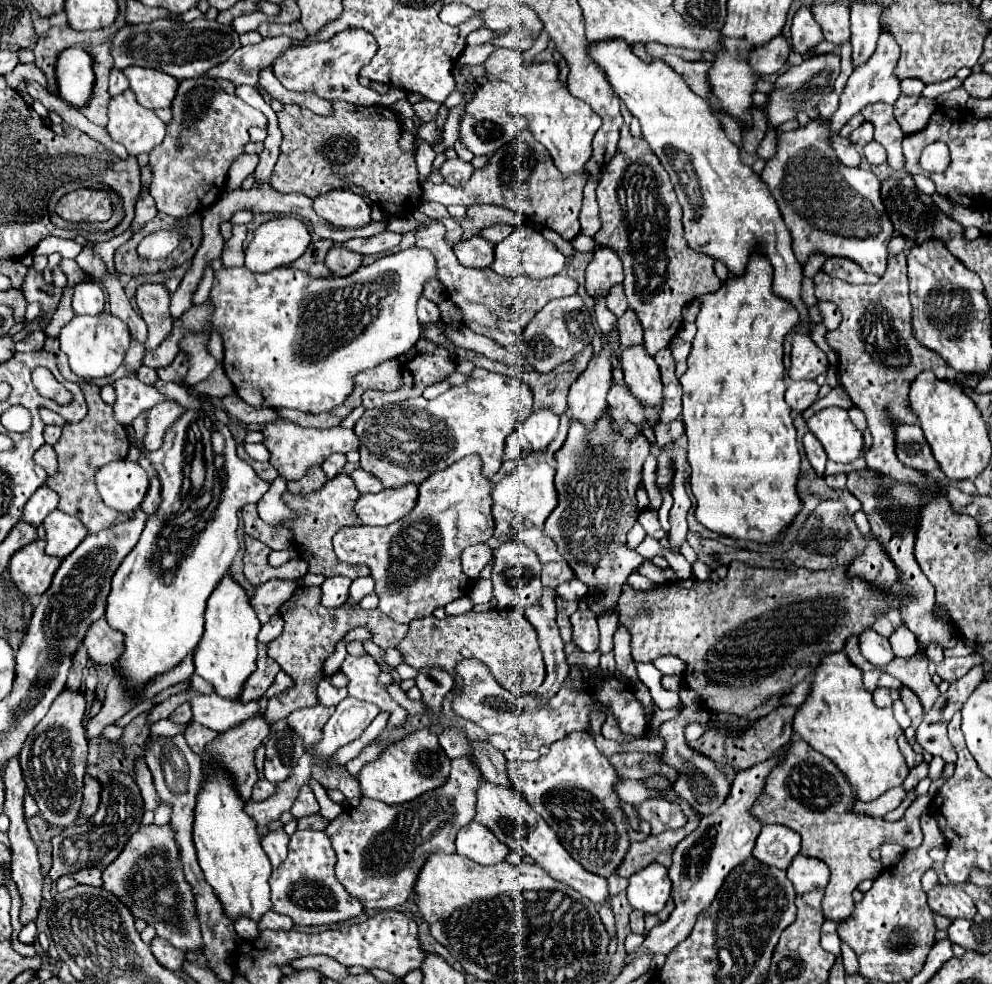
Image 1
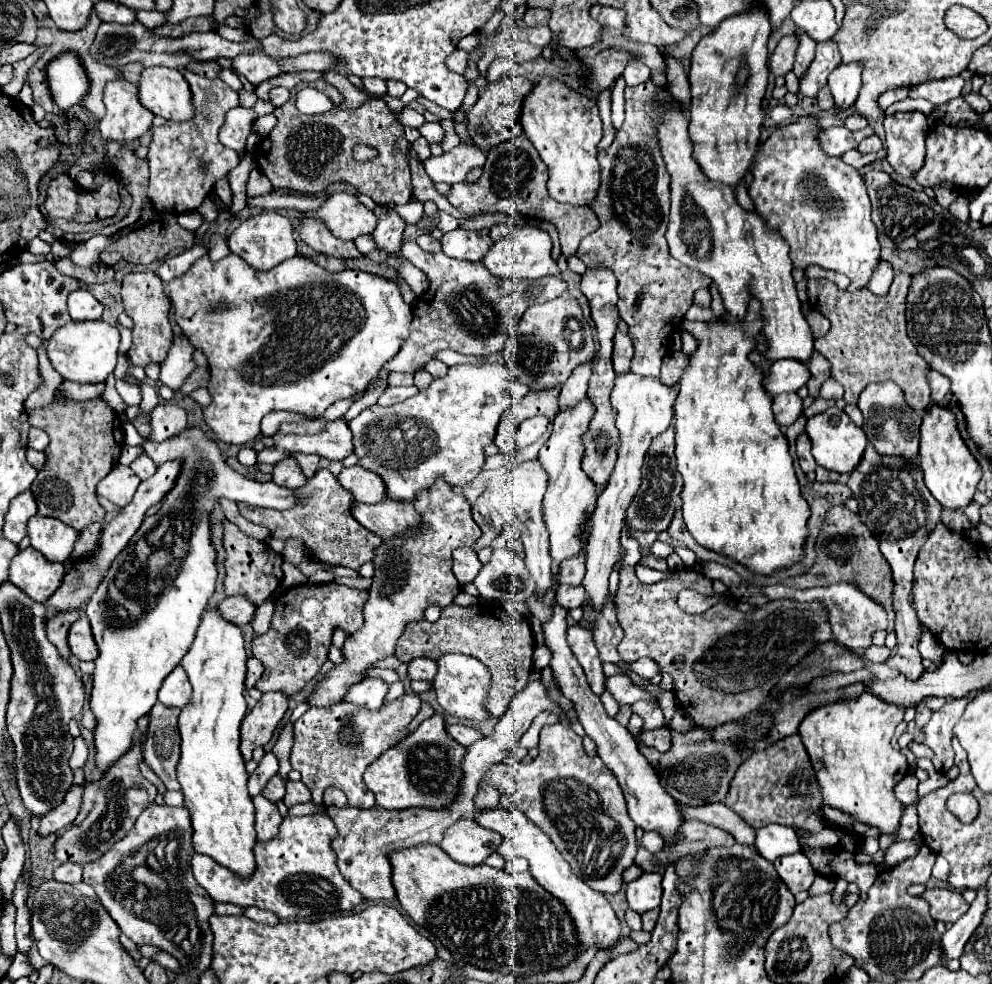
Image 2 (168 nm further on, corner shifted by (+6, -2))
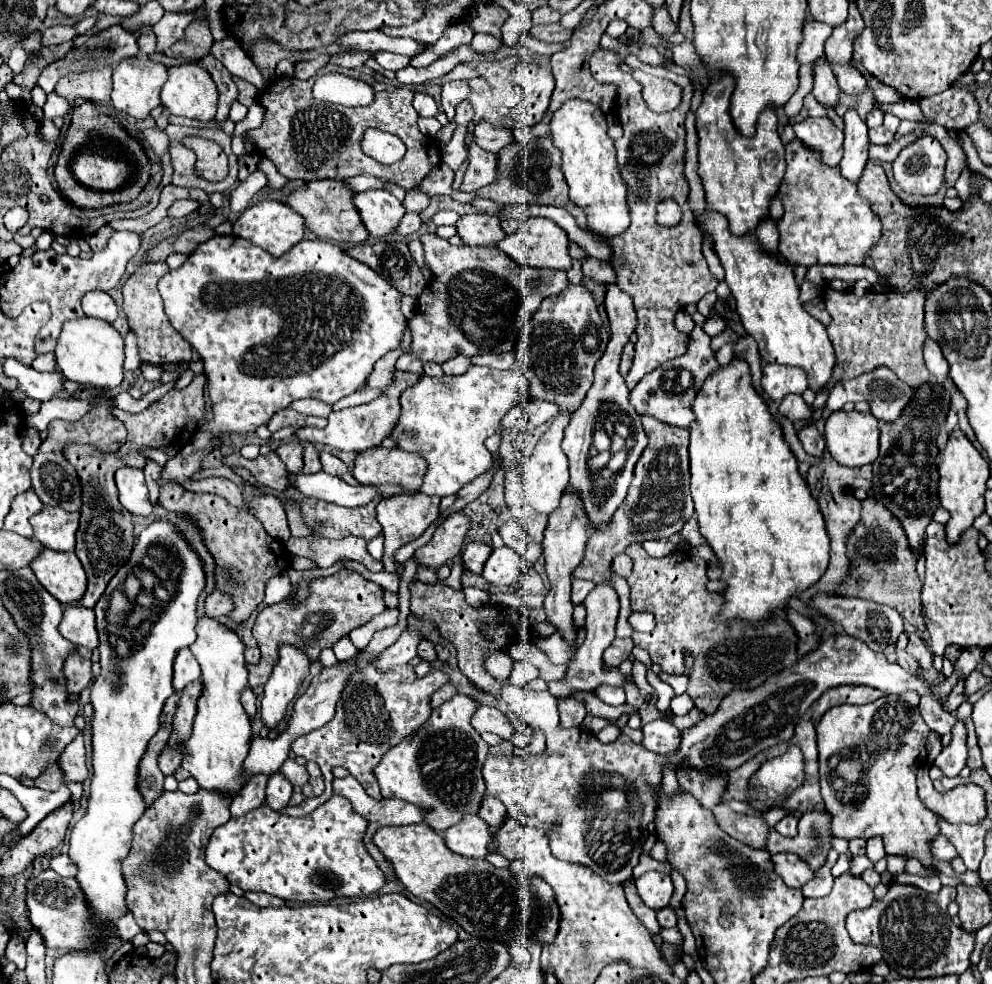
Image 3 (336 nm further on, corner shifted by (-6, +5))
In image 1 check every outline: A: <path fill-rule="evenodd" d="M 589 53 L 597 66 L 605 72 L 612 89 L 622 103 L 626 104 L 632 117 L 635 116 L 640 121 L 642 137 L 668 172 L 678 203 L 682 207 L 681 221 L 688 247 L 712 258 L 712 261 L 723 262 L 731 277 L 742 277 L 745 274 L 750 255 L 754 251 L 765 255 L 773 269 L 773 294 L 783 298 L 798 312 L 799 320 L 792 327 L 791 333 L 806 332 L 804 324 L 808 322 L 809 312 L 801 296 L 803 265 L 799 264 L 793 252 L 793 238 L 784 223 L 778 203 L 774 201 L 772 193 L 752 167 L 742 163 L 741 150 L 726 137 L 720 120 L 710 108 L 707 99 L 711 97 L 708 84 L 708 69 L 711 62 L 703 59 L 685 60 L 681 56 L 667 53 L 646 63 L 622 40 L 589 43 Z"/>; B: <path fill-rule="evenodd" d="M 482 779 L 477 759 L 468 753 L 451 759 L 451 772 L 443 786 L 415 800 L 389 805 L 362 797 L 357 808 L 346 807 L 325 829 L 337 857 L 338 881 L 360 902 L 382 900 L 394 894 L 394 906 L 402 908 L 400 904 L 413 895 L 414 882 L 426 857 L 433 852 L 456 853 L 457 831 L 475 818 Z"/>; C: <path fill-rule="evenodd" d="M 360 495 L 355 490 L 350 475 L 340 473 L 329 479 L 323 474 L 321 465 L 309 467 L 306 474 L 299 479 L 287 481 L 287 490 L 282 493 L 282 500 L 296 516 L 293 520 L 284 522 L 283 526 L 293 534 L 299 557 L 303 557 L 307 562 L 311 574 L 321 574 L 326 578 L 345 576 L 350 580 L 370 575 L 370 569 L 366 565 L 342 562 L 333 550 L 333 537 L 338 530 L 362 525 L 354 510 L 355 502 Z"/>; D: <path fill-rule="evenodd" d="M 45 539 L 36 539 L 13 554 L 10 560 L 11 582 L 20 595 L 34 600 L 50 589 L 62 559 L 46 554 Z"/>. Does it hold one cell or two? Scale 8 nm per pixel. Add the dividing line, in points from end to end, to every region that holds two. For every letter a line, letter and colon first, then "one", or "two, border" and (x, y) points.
A: two, border (660, 59), (671, 67), (695, 93), (706, 99)
B: one
C: two, border (329, 479), (317, 489), (305, 494), (293, 493), (287, 490)
D: one

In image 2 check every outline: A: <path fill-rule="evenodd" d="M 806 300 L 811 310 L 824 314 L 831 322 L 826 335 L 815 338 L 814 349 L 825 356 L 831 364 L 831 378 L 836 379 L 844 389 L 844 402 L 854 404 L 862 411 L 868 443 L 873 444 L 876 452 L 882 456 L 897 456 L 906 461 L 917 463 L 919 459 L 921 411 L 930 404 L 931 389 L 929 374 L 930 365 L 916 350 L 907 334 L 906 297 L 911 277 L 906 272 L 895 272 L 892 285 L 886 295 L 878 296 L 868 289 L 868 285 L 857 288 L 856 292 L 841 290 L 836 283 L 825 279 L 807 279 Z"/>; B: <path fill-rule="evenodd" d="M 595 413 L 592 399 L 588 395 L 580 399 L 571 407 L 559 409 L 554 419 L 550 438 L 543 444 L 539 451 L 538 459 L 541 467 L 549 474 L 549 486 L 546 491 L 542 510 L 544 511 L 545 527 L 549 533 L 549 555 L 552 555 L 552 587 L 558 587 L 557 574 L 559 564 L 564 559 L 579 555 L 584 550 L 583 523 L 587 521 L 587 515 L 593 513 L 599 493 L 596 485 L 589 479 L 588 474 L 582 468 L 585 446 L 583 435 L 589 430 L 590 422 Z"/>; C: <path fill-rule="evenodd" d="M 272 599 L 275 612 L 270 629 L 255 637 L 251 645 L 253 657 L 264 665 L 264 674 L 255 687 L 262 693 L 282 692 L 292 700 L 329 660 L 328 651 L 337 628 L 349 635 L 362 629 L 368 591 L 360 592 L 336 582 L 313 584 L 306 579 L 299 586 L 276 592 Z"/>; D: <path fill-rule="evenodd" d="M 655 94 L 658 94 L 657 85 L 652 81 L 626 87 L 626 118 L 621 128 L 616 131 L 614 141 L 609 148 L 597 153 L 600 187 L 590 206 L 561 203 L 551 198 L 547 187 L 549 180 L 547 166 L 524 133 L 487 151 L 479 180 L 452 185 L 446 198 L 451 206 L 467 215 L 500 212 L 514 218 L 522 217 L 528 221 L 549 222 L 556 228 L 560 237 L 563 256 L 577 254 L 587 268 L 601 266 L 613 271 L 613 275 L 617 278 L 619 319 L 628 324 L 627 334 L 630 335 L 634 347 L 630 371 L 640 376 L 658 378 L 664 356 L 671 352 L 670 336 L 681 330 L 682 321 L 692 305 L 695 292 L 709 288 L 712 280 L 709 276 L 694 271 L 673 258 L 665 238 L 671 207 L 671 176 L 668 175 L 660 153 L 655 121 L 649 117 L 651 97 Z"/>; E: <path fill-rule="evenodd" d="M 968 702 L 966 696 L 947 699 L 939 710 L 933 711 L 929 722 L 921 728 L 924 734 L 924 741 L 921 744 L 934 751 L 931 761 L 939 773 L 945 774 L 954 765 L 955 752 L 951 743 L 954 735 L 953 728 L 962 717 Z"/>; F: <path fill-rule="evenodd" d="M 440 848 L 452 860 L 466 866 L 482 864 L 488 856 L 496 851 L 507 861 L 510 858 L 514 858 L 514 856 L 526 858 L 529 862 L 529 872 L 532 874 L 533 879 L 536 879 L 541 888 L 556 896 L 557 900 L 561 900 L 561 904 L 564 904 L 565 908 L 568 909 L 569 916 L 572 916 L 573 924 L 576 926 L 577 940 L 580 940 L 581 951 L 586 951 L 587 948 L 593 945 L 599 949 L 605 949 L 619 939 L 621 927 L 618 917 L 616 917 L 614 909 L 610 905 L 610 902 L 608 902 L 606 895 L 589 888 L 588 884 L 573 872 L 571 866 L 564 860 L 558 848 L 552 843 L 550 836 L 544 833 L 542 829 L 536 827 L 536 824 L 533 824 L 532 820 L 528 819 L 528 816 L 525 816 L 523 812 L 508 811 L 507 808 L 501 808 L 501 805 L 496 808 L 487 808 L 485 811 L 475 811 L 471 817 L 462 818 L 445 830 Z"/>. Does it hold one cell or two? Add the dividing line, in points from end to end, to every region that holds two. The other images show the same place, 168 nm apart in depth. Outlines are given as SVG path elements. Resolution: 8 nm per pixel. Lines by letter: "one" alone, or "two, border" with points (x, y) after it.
A: two, border (857, 405), (859, 394), (870, 383), (892, 380), (900, 388), (906, 402), (919, 412)
B: one
C: one
D: two, border (589, 206), (598, 220), (598, 227), (579, 243), (575, 251), (576, 253)
E: one
F: two, border (472, 816), (483, 827), (491, 829), (501, 838), (497, 850)

